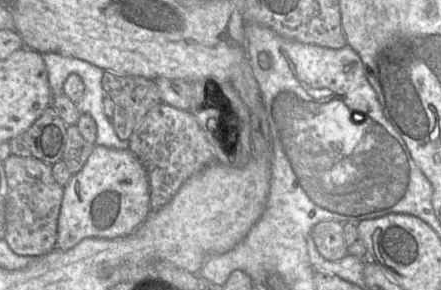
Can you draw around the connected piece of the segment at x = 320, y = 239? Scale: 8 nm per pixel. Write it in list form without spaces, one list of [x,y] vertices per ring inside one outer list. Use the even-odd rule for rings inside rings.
[[[337,221],[319,222],[313,227],[311,236],[317,250],[326,260],[338,261],[348,254],[342,223]]]

